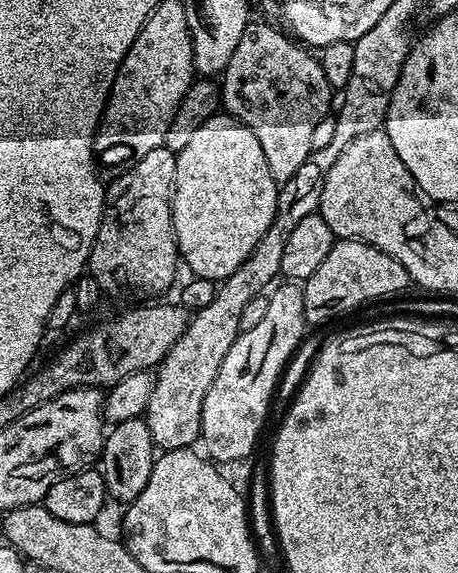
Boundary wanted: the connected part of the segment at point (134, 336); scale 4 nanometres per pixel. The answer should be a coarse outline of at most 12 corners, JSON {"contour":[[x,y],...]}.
{"contour":[[162,302],[116,320],[110,360],[84,386],[110,388],[154,370],[184,336],[191,311]]}

